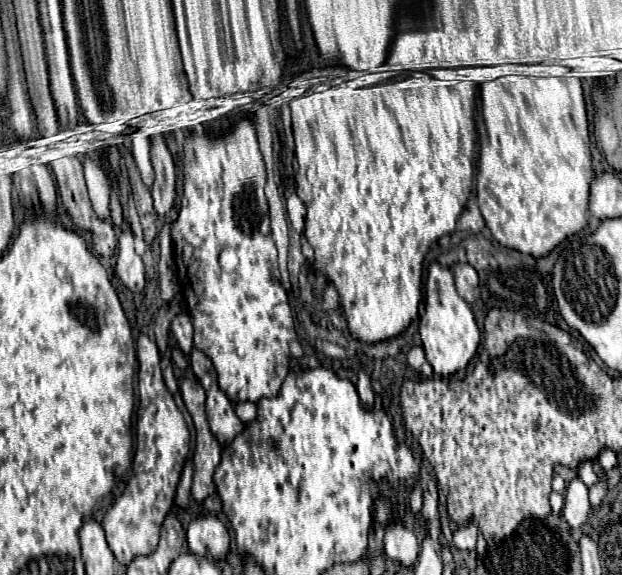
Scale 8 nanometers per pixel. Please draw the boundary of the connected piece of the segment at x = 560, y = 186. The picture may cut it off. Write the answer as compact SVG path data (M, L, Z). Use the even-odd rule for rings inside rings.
M508 75L480 85L480 107L486 127L486 143L482 145L476 197L482 217L492 237L510 249L526 255L548 255L568 235L586 227L590 181L594 175L590 133L586 119L586 103L580 79L576 77L520 77Z

